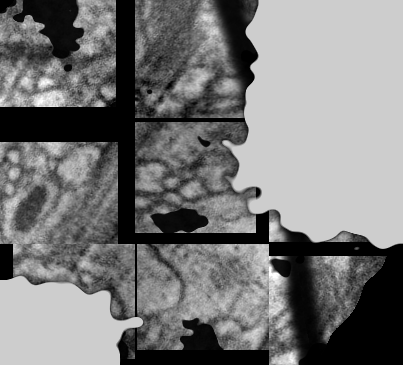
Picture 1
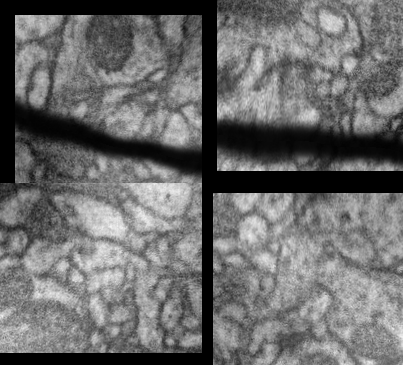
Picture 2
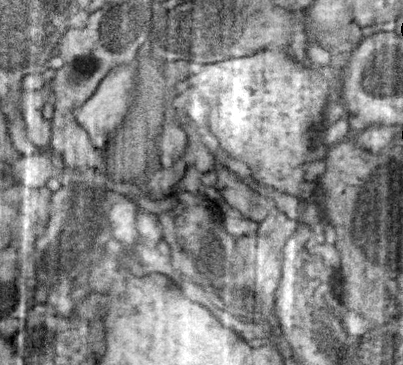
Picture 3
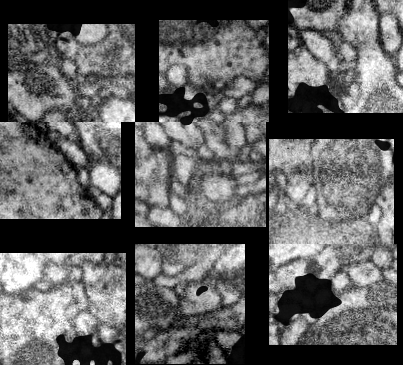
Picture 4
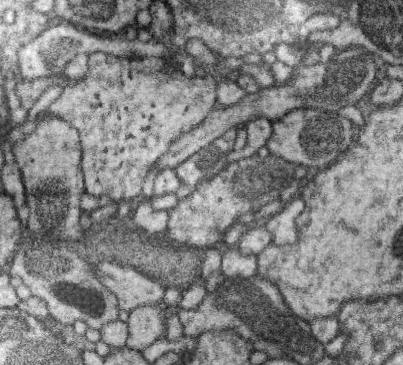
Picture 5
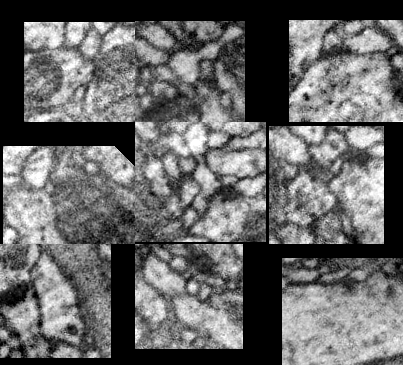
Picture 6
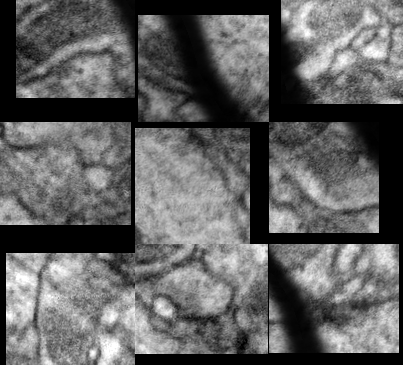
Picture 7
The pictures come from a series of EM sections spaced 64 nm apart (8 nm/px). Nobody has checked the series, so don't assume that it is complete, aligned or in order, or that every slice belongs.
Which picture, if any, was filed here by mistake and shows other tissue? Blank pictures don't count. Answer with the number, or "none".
none

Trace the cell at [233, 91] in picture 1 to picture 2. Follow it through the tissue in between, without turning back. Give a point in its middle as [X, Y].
[246, 198]

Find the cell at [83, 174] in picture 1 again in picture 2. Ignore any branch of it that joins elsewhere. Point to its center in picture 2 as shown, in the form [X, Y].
[97, 217]

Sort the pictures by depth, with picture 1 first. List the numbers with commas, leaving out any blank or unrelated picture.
1, 5, 7, 3, 6, 4, 2

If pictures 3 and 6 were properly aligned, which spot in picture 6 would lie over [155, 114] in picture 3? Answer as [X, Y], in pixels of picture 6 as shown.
[96, 281]

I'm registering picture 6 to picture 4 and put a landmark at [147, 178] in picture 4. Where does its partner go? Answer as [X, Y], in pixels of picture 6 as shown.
[226, 225]

